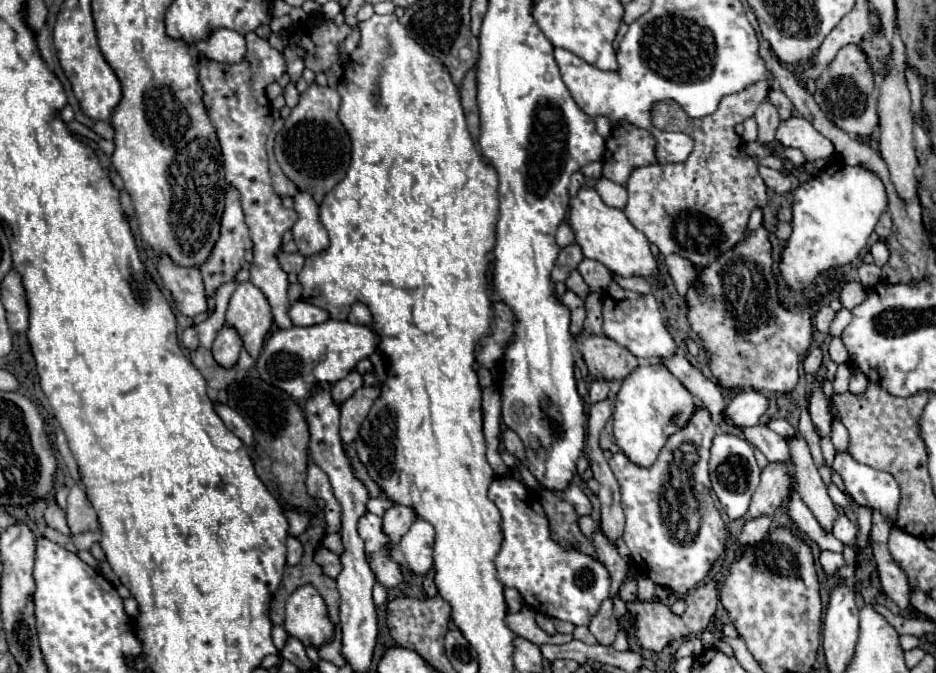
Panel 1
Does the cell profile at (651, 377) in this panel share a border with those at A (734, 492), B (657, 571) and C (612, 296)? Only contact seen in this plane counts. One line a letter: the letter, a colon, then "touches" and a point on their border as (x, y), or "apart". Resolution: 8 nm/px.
A: apart
B: touches (662, 447)
C: touches (655, 359)

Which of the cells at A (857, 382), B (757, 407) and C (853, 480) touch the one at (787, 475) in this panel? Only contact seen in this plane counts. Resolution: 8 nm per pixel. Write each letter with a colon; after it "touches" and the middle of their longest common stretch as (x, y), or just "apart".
A: apart
B: apart
C: apart

